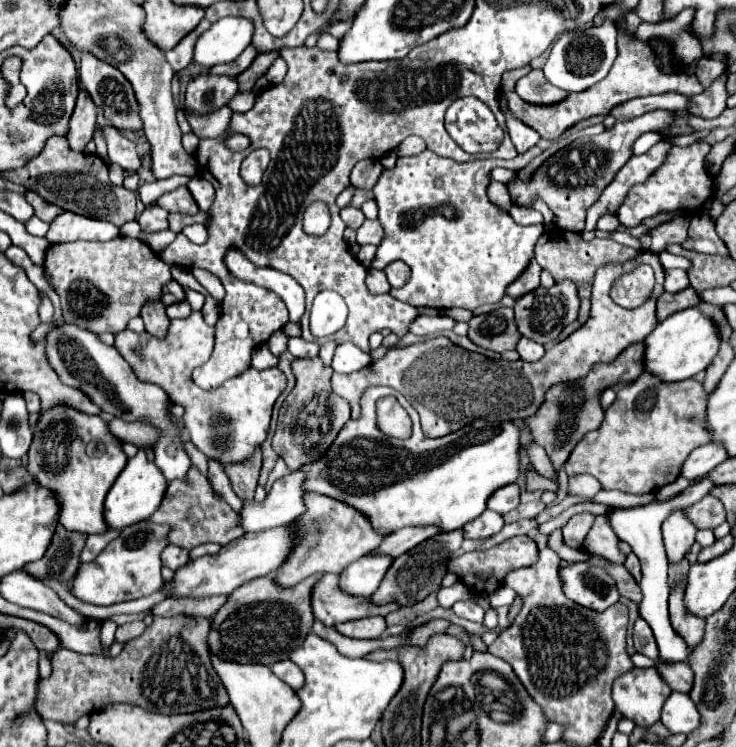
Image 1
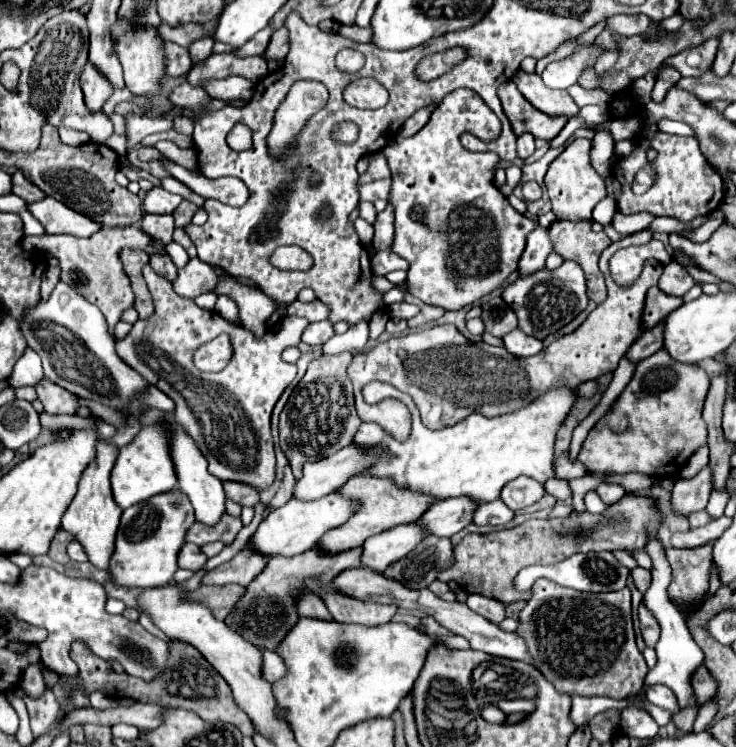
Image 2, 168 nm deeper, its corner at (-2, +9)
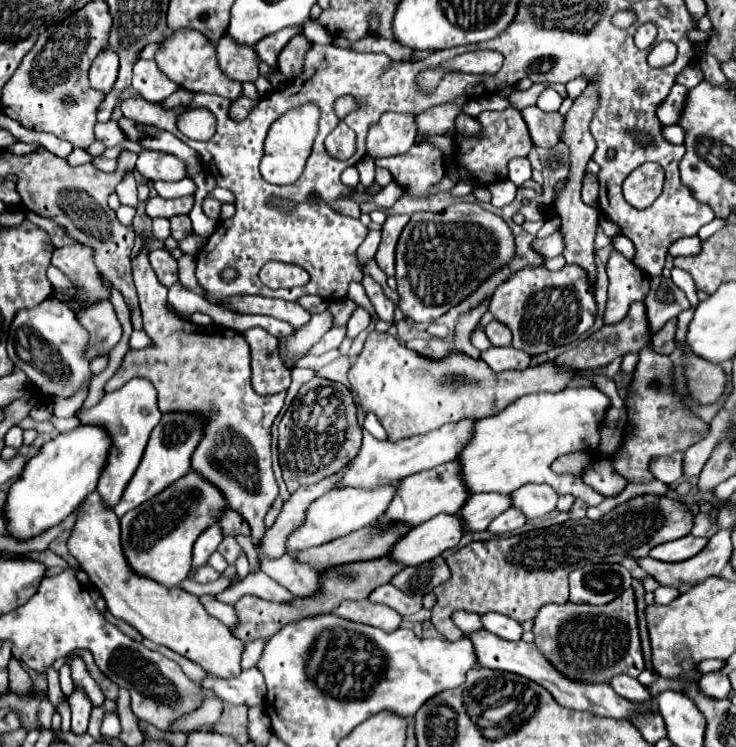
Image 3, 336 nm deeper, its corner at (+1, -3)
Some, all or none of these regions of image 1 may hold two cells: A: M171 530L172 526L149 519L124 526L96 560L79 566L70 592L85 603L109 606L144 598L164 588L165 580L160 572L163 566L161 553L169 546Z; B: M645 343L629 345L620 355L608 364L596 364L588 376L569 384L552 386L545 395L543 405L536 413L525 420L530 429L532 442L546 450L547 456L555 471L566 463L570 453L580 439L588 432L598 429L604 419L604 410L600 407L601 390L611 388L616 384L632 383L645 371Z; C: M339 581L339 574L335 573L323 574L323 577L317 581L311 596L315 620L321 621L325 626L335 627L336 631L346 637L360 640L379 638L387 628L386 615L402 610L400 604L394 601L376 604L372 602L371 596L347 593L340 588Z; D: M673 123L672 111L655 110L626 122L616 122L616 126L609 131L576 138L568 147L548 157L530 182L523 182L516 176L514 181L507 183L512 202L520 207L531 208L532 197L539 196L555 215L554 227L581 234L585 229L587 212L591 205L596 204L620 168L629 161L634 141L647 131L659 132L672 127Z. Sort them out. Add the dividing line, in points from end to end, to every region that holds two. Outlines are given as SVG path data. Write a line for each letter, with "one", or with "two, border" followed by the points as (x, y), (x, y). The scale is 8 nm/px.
A: one
B: one
C: two, border (384, 617), (381, 615), (365, 616), (340, 621), (334, 626)
D: one

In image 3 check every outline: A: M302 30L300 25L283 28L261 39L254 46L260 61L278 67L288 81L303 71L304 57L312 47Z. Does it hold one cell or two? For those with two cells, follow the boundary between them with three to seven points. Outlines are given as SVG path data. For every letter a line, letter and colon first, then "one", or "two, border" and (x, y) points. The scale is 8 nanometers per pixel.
A: two, border (302, 32), (295, 35), (279, 52), (277, 66)

